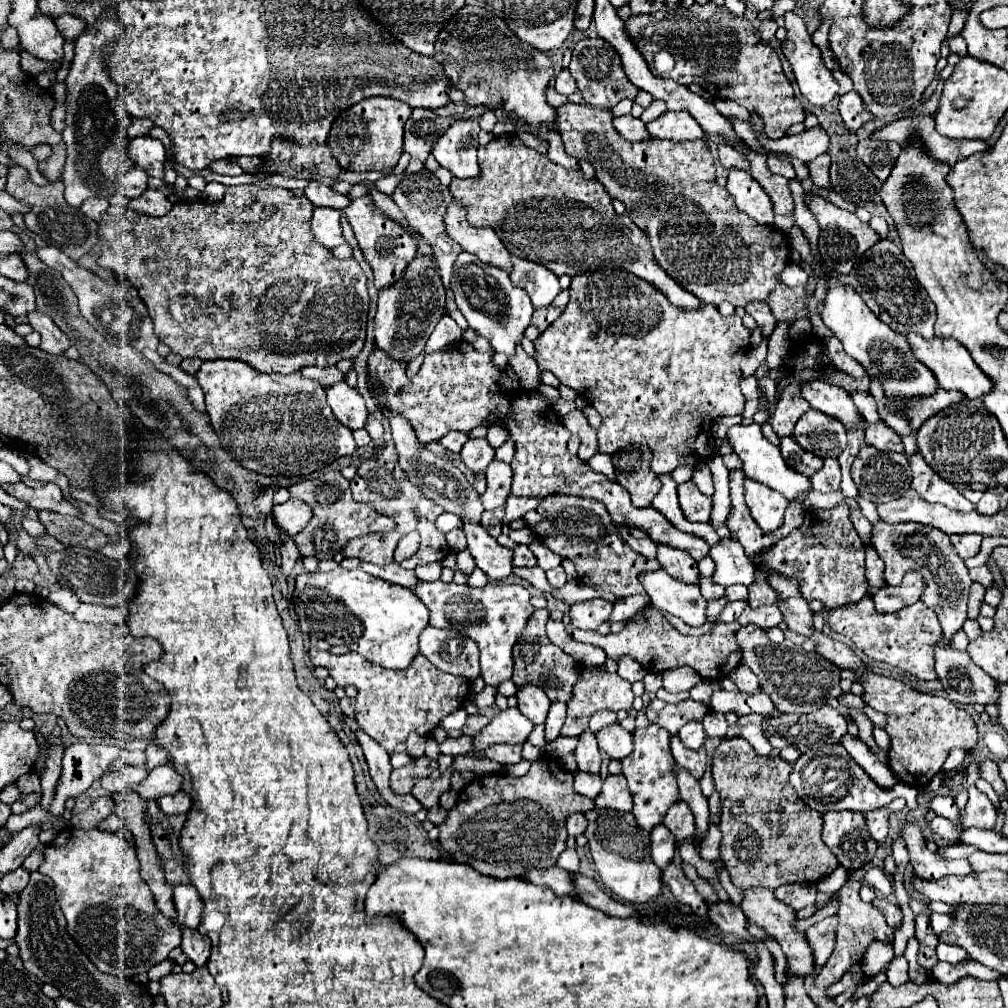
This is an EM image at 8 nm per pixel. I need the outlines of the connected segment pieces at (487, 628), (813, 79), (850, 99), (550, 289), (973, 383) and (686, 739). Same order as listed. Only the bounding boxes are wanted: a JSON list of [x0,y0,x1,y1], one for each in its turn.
[[413,581,535,687],[781,13,839,105],[839,91,875,133],[511,257,561,307],[901,331,991,399],[677,723,705,751]]

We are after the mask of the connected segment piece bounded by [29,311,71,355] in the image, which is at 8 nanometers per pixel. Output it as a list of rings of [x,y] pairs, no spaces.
[[[31,313],[29,323],[33,325],[35,331],[41,333],[41,349],[51,355],[65,355],[65,351],[71,347],[69,337],[51,321],[51,317],[43,313]]]

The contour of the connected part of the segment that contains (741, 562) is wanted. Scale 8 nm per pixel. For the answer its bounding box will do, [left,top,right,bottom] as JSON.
[709,539,755,587]

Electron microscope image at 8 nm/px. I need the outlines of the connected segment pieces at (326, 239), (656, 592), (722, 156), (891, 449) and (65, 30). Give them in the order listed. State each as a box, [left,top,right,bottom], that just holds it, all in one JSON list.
[[313,207,343,249],[639,569,707,627],[719,143,747,169],[865,423,903,453],[55,13,85,41]]

